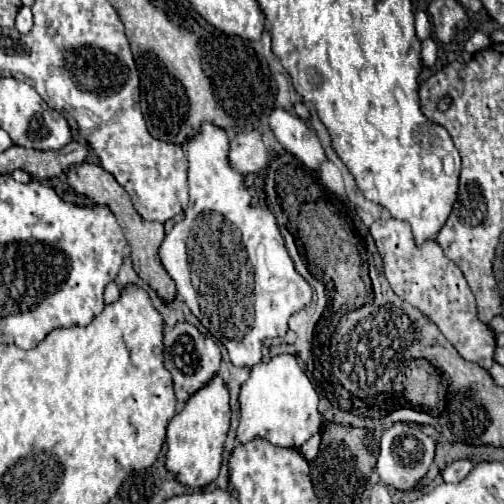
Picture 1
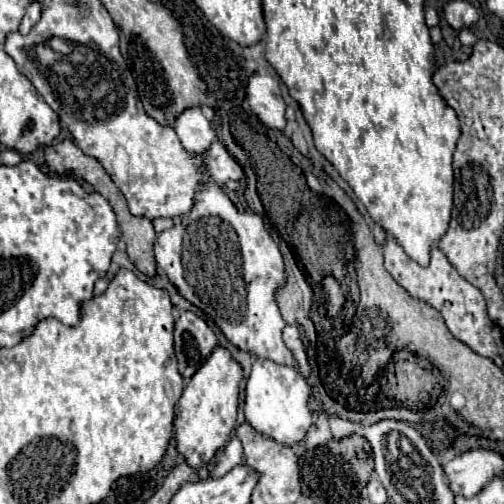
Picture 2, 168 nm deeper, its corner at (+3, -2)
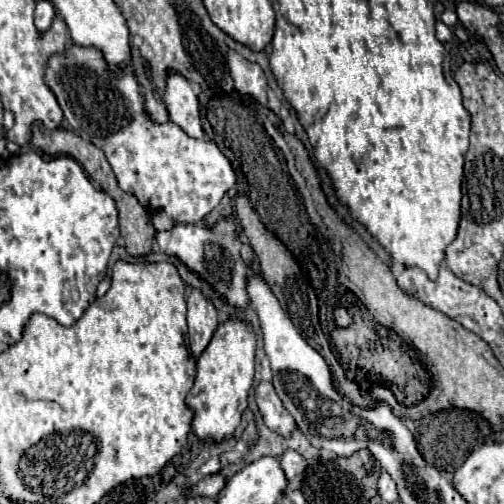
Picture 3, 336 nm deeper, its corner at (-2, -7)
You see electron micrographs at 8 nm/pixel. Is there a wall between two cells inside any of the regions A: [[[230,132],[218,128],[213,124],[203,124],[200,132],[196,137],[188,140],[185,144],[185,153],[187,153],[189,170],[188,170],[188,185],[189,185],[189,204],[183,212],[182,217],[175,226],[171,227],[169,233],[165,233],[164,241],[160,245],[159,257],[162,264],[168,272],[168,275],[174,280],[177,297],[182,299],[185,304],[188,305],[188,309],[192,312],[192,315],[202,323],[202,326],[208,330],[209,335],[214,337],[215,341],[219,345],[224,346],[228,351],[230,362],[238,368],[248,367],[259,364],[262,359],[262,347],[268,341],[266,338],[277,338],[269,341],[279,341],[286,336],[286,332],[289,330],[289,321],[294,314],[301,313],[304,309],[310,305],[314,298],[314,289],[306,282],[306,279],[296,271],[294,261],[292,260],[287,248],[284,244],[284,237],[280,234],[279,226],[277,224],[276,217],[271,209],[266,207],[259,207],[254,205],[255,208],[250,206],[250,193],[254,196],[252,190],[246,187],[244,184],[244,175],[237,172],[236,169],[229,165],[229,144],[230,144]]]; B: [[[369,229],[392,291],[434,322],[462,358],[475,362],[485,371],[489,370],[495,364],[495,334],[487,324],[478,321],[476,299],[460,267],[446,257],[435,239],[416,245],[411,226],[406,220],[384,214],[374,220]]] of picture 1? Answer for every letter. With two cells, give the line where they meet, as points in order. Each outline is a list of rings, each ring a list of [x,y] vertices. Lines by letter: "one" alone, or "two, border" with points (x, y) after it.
A: one
B: one

